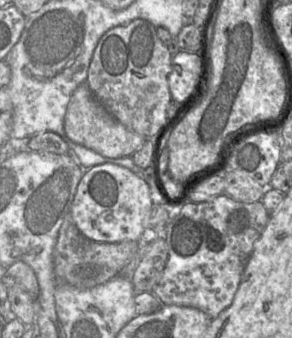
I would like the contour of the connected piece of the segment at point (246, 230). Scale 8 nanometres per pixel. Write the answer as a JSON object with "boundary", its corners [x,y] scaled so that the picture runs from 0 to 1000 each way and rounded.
{"boundary":[[[767,571],[726,592],[682,601],[644,595],[634,607],[579,612],[579,648],[565,672],[575,769],[548,831],[517,867],[558,902],[647,905],[695,920],[723,944],[743,938],[791,902],[870,722],[925,639],[897,595],[832,601]]]}

